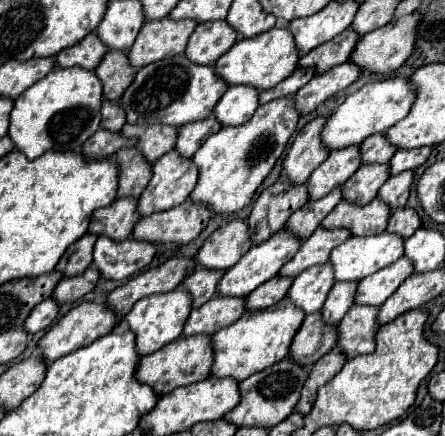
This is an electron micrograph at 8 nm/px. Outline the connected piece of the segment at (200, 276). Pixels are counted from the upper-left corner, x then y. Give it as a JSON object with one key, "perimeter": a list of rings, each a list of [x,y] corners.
{"perimeter":[[[198,268],[192,276],[188,276],[182,282],[184,290],[190,290],[194,296],[194,308],[200,308],[204,302],[208,302],[216,292],[218,292],[218,282],[222,280],[224,272],[220,270],[208,270],[208,268]]]}

